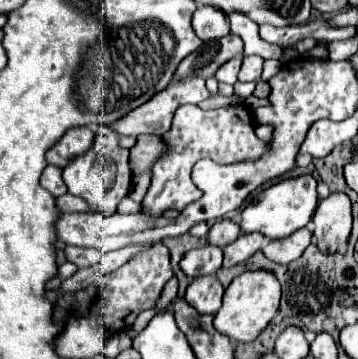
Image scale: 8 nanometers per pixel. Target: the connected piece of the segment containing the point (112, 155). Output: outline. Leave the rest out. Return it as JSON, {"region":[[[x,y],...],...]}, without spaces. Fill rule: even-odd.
{"region":[[[100,126],[94,138],[94,146],[82,154],[76,156],[64,170],[62,170],[62,178],[68,186],[70,194],[82,196],[88,200],[88,204],[92,206],[92,210],[102,212],[102,214],[114,214],[118,202],[128,196],[130,186],[132,186],[132,172],[128,166],[128,148],[120,148],[118,144],[118,132],[114,132],[110,126]],[[102,160],[102,166],[100,166]]]}

